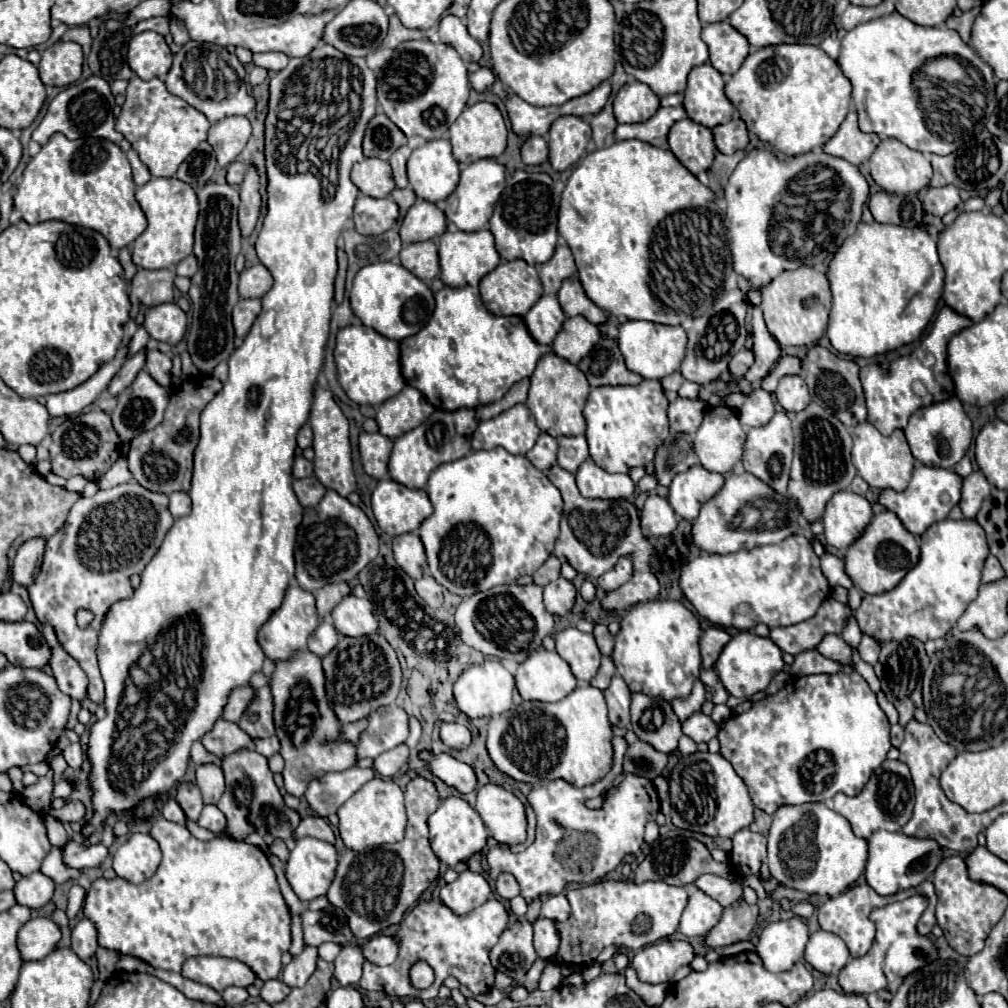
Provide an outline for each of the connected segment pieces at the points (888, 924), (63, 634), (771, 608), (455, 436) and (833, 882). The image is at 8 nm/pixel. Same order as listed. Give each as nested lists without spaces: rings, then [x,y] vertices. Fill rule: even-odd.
[[[915,894],[901,902],[875,908],[869,916],[871,922],[875,922],[877,926],[875,942],[865,956],[853,958],[845,964],[843,972],[839,974],[839,986],[849,994],[861,994],[861,996],[867,996],[877,990],[889,990],[891,994],[895,994],[911,972],[925,968],[925,960],[937,960],[939,958],[937,946],[927,936],[921,936],[917,932],[917,922],[925,912],[925,908],[927,908],[927,896],[923,894]]]
[[[129,480],[115,488],[99,490],[91,498],[79,498],[65,526],[47,540],[43,568],[31,584],[31,604],[41,626],[51,624],[61,646],[85,670],[89,678],[87,696],[97,704],[101,704],[105,696],[95,658],[97,634],[105,612],[115,600],[131,596],[133,588],[129,576],[139,574],[147,566],[171,526],[173,516],[167,510],[167,496],[149,492],[137,480]],[[77,608],[87,608],[95,616],[95,624],[87,630],[79,630],[75,622]]]
[[[789,536],[779,544],[757,546],[757,548],[743,548],[735,554],[699,554],[693,558],[681,572],[679,578],[681,592],[693,604],[699,616],[711,620],[721,628],[737,628],[737,630],[753,630],[757,624],[767,624],[769,628],[775,626],[791,626],[811,618],[819,604],[829,598],[829,584],[819,568],[819,558],[811,548],[811,540],[805,536]]]
[[[467,408],[455,410],[455,412],[435,410],[421,426],[417,426],[411,432],[405,432],[395,440],[393,452],[389,458],[391,480],[407,488],[425,488],[431,470],[471,454],[471,434],[475,432],[475,428],[477,428],[475,410],[467,410]]]
[[[825,804],[783,806],[773,816],[767,852],[771,876],[779,884],[807,894],[837,896],[863,874],[867,840],[857,838],[851,824]]]

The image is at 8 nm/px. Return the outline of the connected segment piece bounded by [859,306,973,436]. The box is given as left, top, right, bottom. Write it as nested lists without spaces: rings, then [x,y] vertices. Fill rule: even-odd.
[[[945,306],[937,314],[937,318],[935,318],[935,322],[931,326],[929,336],[921,342],[921,346],[915,348],[915,352],[911,356],[903,356],[903,358],[891,362],[891,368],[889,368],[889,374],[891,376],[889,374],[885,376],[879,370],[877,364],[871,364],[871,366],[861,368],[859,376],[861,376],[865,400],[867,400],[867,412],[869,412],[867,420],[883,436],[889,436],[897,428],[905,428],[909,416],[917,408],[922,408],[930,404],[925,404],[925,400],[921,398],[922,393],[925,393],[926,398],[928,398],[929,393],[929,398],[931,398],[932,403],[943,402],[943,400],[947,400],[947,398],[953,396],[953,380],[947,374],[947,362],[945,362],[945,358],[947,358],[947,342],[949,342],[949,338],[953,334],[957,334],[959,330],[963,330],[965,326],[971,326],[971,324],[973,322],[967,316],[961,316],[955,310],[951,310],[949,306]],[[915,381],[920,381],[924,387],[911,388],[911,384]]]

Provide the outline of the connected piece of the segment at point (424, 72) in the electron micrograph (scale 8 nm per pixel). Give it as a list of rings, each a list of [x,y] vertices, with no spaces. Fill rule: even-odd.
[[[427,38],[401,42],[389,64],[377,74],[377,98],[381,110],[407,138],[445,138],[469,98],[467,66],[447,44],[433,44]]]

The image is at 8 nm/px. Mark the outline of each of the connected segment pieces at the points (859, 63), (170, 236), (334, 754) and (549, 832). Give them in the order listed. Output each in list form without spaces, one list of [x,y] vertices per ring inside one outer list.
[[[899,12],[875,18],[871,22],[863,22],[849,30],[841,40],[841,52],[837,64],[841,66],[843,74],[853,84],[853,102],[859,114],[859,130],[861,132],[875,132],[879,136],[897,138],[911,150],[931,152],[947,156],[959,148],[959,140],[955,144],[947,144],[947,140],[939,140],[935,132],[927,132],[927,124],[923,124],[923,112],[919,112],[917,96],[911,84],[911,74],[931,58],[939,56],[959,56],[977,66],[987,84],[993,82],[991,68],[973,52],[955,30],[947,26],[923,28],[915,22],[907,20]]]
[[[151,178],[145,186],[137,188],[135,198],[141,206],[141,210],[147,216],[147,230],[133,242],[133,264],[137,268],[145,268],[145,270],[155,270],[155,268],[169,268],[179,264],[183,258],[193,254],[193,230],[195,230],[195,222],[197,222],[197,196],[193,192],[193,188],[189,184],[183,184],[179,178]]]
[[[307,648],[299,650],[289,660],[275,662],[271,674],[271,692],[275,702],[275,730],[281,742],[281,756],[285,758],[285,790],[301,798],[313,778],[327,772],[341,772],[357,762],[353,744],[333,742],[339,736],[339,720],[333,710],[327,708],[325,688],[323,688],[323,668],[321,658]]]
[[[627,774],[619,786],[611,786],[605,792],[603,806],[597,810],[589,810],[583,804],[583,788],[561,778],[535,786],[529,794],[529,804],[537,814],[535,842],[523,852],[511,852],[503,844],[487,852],[491,880],[501,872],[513,874],[527,904],[547,894],[561,894],[569,884],[585,886],[603,880],[627,854],[641,848],[643,828],[659,812],[659,796],[653,782],[635,774]]]

